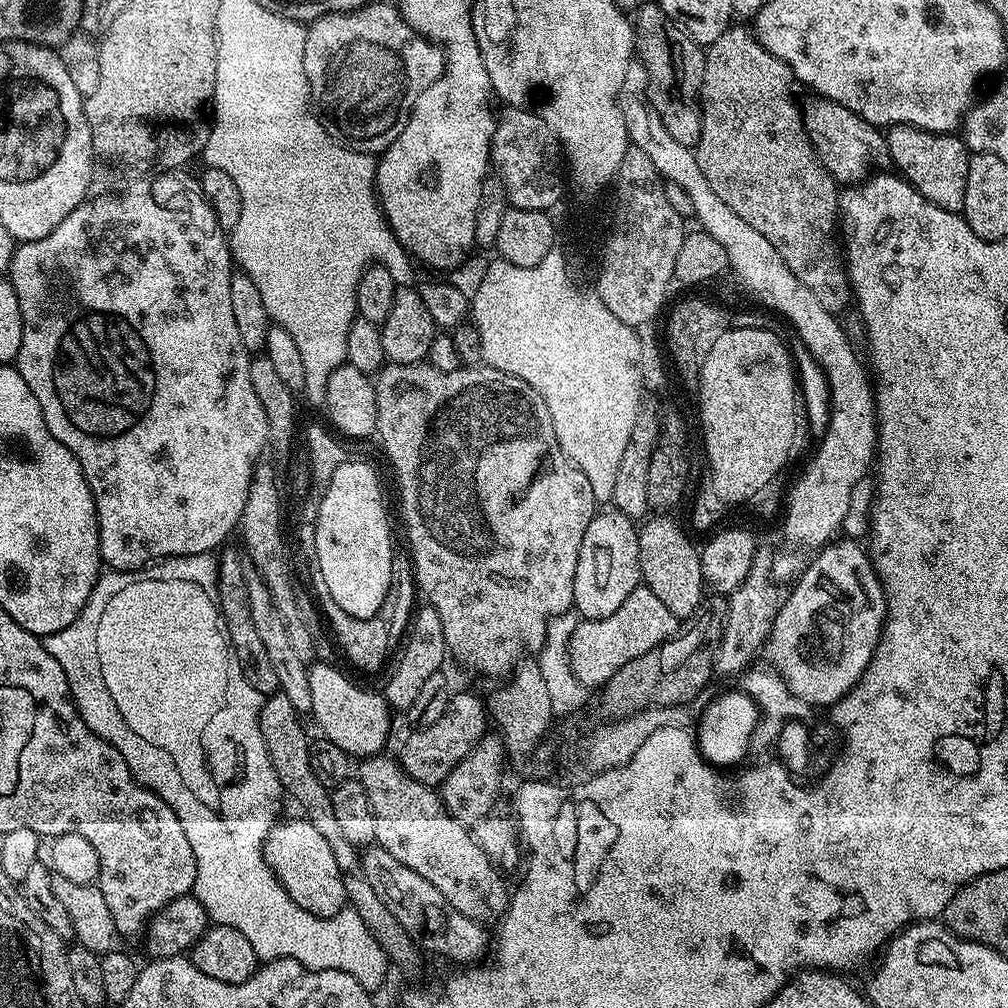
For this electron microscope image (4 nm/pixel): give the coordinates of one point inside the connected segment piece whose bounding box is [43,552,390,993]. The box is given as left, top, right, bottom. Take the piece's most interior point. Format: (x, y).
(150, 671)

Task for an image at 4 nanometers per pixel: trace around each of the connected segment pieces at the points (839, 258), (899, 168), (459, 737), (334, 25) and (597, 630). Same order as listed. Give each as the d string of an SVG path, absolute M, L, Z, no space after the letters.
M730 26L706 48L700 87L702 134L694 149L698 166L702 166L706 182L710 182L710 190L714 190L742 222L754 226L754 230L778 250L782 262L790 266L798 282L806 285L828 312L840 314L854 293L848 279L846 256L838 239L838 185L812 149L804 129L801 105L792 101L792 69L760 44L751 27L736 27Z
M893 124L886 132L886 156L896 163L895 171L918 189L934 206L963 213L970 149L954 134L918 130L909 124Z
M460 692L451 697L448 708L442 718L438 719L432 726L426 726L419 730L413 731L413 736L404 744L404 749L398 755L398 763L404 769L405 774L410 778L414 778L418 782L429 786L443 785L444 780L450 774L450 770L454 770L454 766L458 766L458 762L462 762L462 758L466 758L474 750L474 746L489 731L490 713L483 699L479 700L472 692Z
M365 3L357 12L335 12L307 25L304 65L315 107L328 133L352 152L385 152L406 130L406 122L422 94L444 72L444 49L419 36L406 22L399 7L392 4Z
M638 587L630 594L630 598L626 598L626 602L622 602L622 606L618 606L618 610L614 610L614 614L610 614L610 618L581 619L568 647L574 678L578 678L578 682L589 690L599 689L610 678L614 678L614 674L618 674L618 670L622 670L626 662L642 658L642 654L672 639L677 632L676 616L666 610L665 604L654 594L654 590Z

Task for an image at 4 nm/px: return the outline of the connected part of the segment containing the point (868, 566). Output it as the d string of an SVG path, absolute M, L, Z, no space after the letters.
M833 539L815 553L791 585L792 593L783 597L766 643L771 667L779 672L792 693L810 706L834 705L857 684L876 653L878 642L884 635L884 618L888 615L884 585L880 583L869 553L865 549L863 552L852 540L840 539Z

